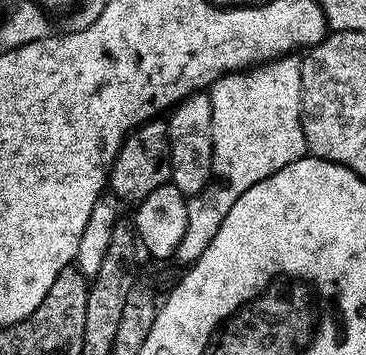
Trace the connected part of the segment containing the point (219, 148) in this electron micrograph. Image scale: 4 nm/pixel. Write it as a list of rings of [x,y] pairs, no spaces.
[[[293,53],[274,59],[270,63],[253,66],[251,69],[234,71],[224,75],[206,93],[212,106],[212,178],[208,180],[201,191],[188,199],[189,217],[187,218],[186,233],[182,236],[174,256],[175,262],[191,265],[202,253],[206,253],[206,245],[214,241],[214,233],[226,221],[226,213],[234,206],[234,201],[246,193],[258,181],[278,173],[286,165],[305,158],[309,154],[308,142],[302,133],[300,120],[300,102],[302,101],[302,65],[301,56]]]

